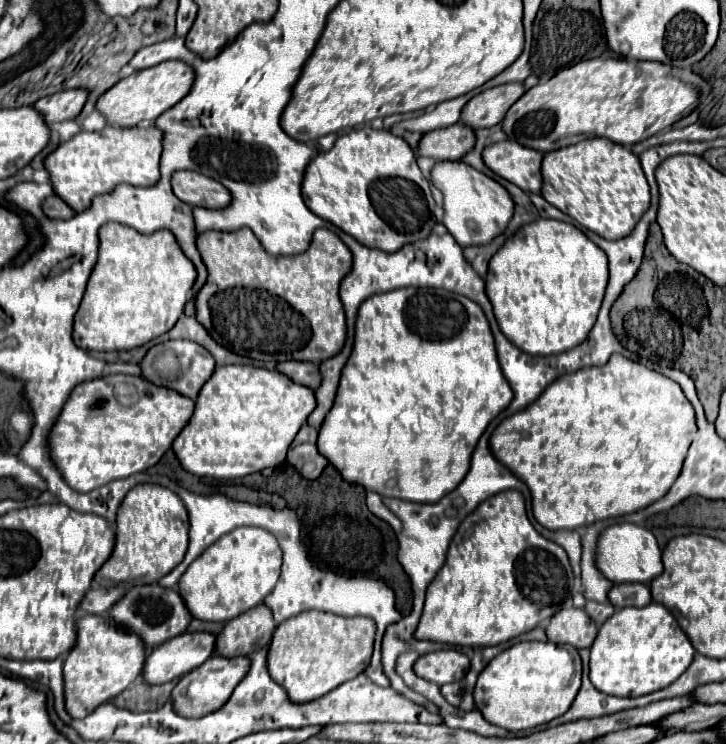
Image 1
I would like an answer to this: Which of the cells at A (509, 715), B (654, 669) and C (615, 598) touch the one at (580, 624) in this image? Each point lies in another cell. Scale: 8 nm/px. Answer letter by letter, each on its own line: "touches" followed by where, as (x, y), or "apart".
A: touches (563, 643)
B: touches (594, 638)
C: apart

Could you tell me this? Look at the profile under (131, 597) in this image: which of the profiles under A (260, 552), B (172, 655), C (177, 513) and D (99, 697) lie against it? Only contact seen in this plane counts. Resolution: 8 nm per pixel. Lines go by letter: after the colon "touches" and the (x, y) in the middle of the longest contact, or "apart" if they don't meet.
A: touches (184, 603)
B: touches (166, 641)
C: touches (142, 584)
D: touches (128, 631)

